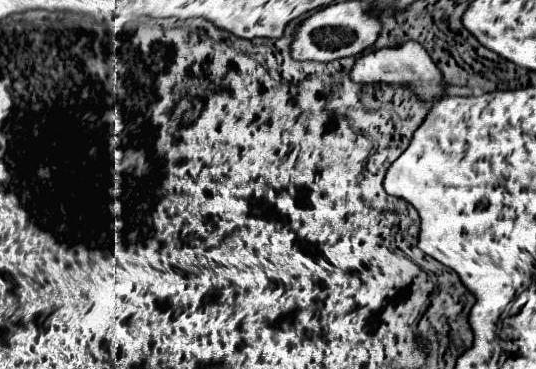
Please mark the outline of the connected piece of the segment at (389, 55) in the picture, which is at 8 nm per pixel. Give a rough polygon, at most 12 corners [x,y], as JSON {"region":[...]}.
{"region":[[418,42],[356,60],[356,84],[406,84],[434,100],[442,78]]}

